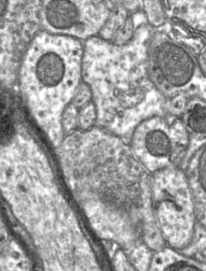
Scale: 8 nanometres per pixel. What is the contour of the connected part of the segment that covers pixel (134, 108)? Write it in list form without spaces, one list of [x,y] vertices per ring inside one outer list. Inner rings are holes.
[[[139,22],[133,37],[125,45],[114,45],[99,36],[83,41],[81,78],[92,92],[96,107],[95,125],[129,142],[136,126],[153,116],[168,115],[166,98],[149,78],[149,46],[153,30],[148,23]]]

